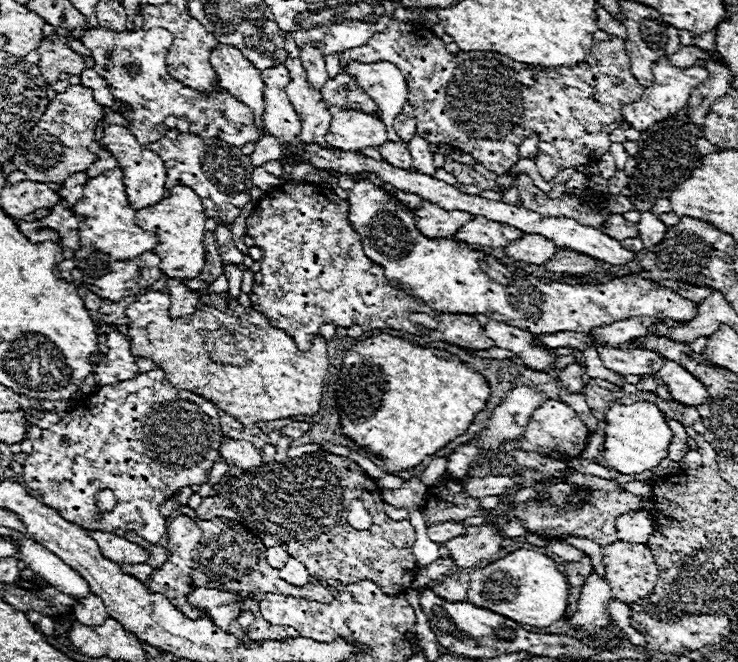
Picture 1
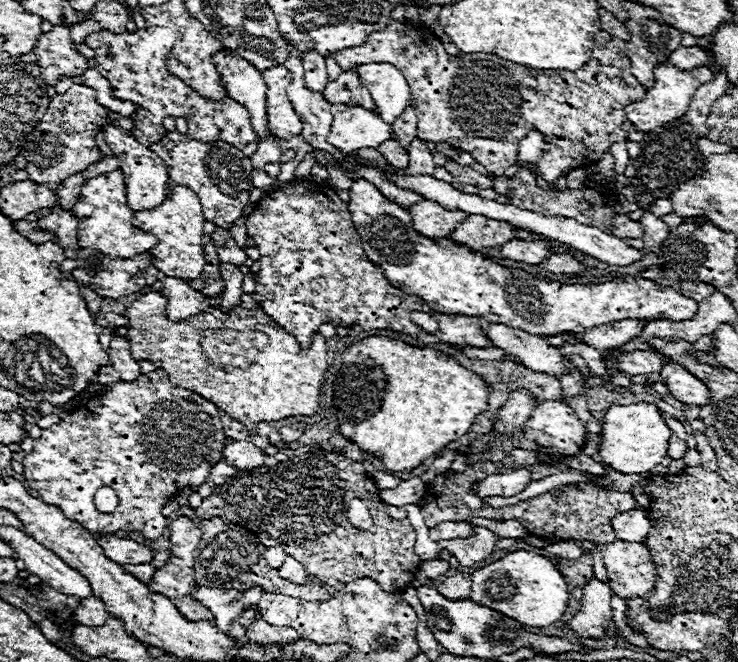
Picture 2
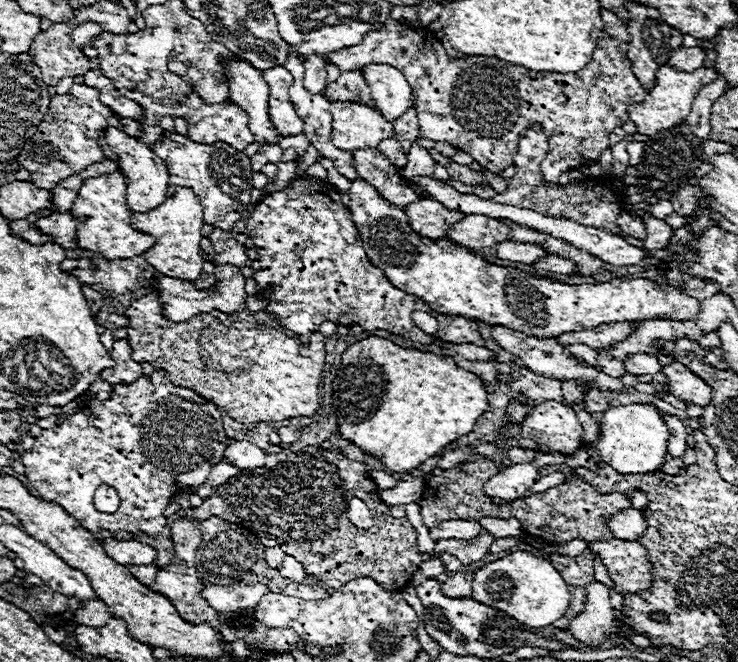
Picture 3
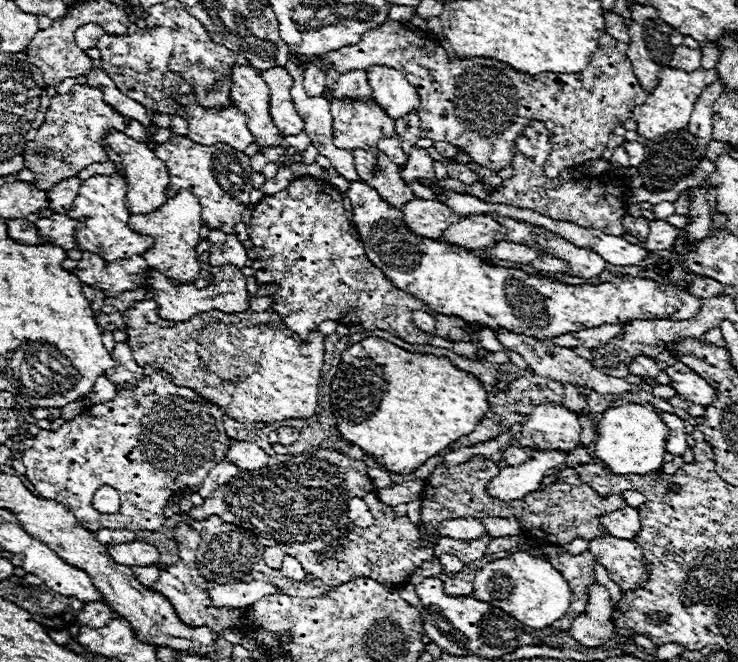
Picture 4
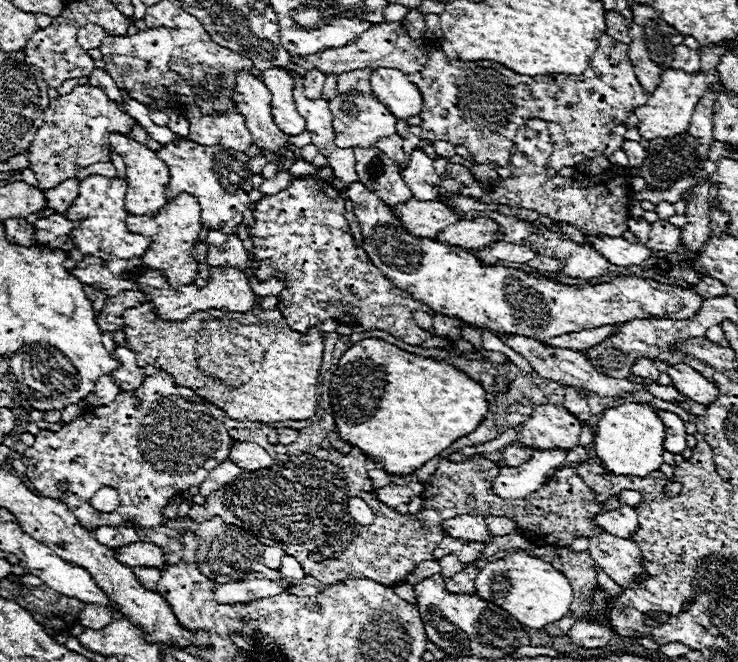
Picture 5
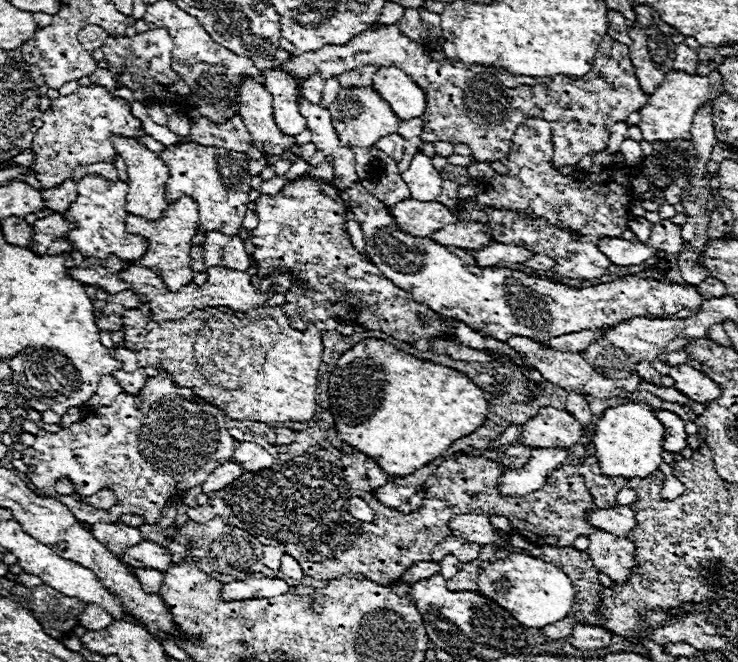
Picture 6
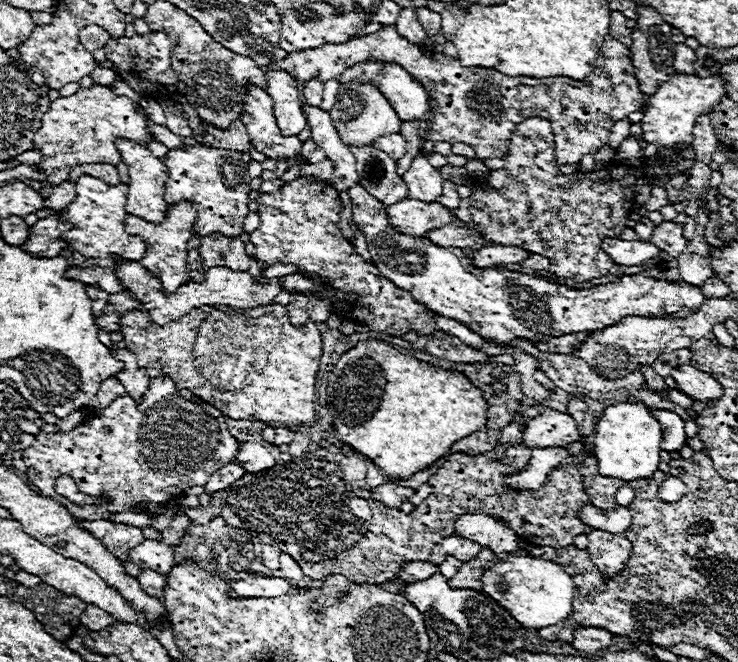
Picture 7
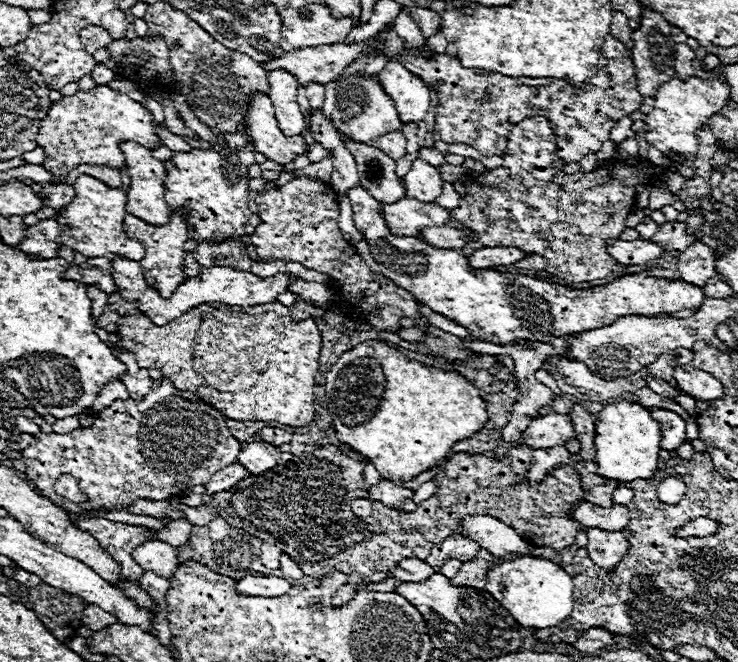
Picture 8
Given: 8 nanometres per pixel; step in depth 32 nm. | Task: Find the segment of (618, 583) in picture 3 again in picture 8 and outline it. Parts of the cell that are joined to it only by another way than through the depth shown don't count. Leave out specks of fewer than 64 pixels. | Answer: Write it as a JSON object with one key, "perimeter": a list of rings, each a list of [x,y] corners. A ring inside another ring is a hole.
{"perimeter":[[[588,528],[588,554],[596,566],[606,572],[614,572],[618,562],[628,554],[630,542],[622,532],[606,532],[600,528]]]}

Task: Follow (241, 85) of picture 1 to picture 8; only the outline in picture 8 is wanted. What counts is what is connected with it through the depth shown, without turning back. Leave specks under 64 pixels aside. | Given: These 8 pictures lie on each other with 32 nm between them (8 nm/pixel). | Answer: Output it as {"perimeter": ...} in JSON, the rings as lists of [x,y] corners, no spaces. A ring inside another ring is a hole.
{"perimeter":[[[256,92],[248,102],[248,114],[244,118],[246,132],[258,152],[278,164],[288,164],[296,156],[304,154],[306,142],[302,136],[284,136],[276,124],[274,106],[268,94]]]}

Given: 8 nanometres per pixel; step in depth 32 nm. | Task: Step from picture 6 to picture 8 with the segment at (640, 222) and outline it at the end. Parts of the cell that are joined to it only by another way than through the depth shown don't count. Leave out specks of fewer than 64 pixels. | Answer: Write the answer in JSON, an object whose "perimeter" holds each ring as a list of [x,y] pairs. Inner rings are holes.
{"perimeter":[[[646,216],[646,222],[640,222],[638,226],[636,226],[636,232],[640,234],[640,238],[642,240],[650,240],[652,238],[652,234],[658,230],[658,224],[656,222],[652,222],[648,216]]]}

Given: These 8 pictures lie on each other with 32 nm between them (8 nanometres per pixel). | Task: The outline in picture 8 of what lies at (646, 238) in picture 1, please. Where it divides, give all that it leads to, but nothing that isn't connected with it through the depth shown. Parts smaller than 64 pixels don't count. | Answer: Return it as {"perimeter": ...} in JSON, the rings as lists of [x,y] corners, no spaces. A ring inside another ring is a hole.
{"perimeter":[[[664,222],[650,240],[656,242],[660,248],[664,248],[670,256],[678,256],[694,242],[694,236],[686,234],[684,222],[674,222],[674,224]]]}

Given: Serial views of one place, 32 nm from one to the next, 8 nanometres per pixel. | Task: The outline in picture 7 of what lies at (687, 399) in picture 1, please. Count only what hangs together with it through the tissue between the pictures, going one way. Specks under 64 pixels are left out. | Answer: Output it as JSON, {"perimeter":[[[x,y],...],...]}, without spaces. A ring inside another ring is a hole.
{"perimeter":[[[682,364],[674,368],[670,376],[676,380],[678,390],[690,396],[692,400],[708,402],[708,400],[718,400],[722,396],[722,386],[710,374],[700,372],[690,364]]]}

